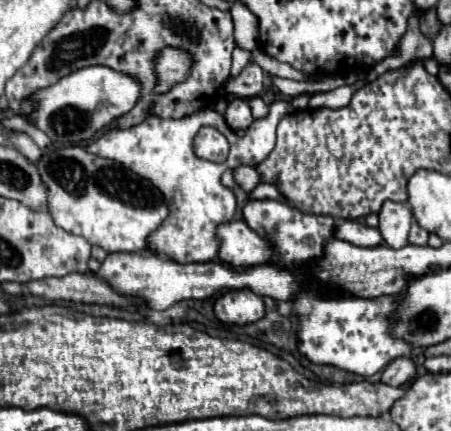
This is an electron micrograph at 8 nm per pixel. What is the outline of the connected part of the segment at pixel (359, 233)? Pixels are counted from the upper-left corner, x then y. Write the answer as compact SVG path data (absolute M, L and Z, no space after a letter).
M338 220L336 238L352 242L356 246L378 246L384 242L378 228L370 228L356 220Z

